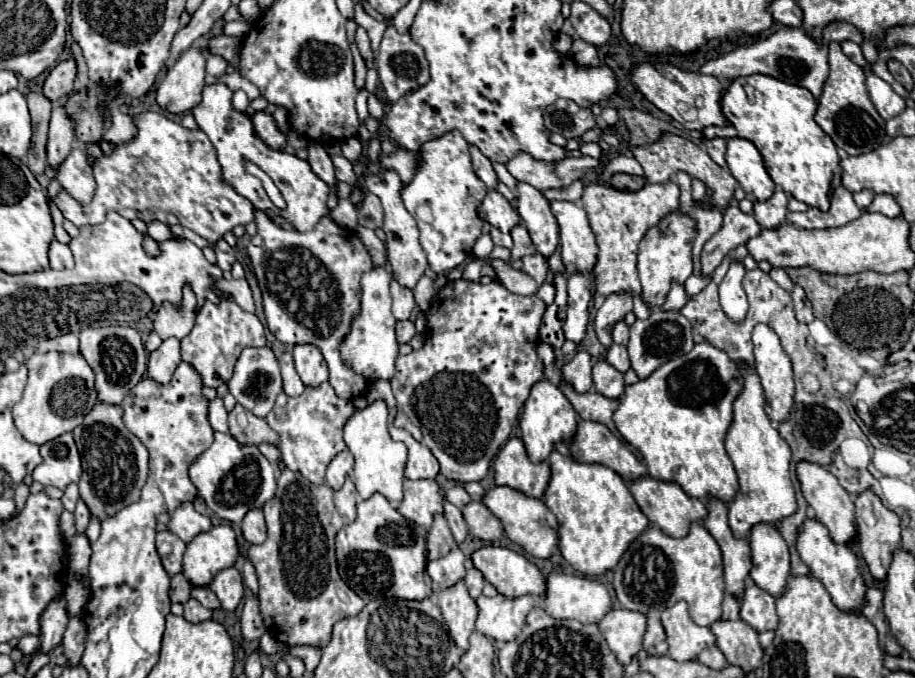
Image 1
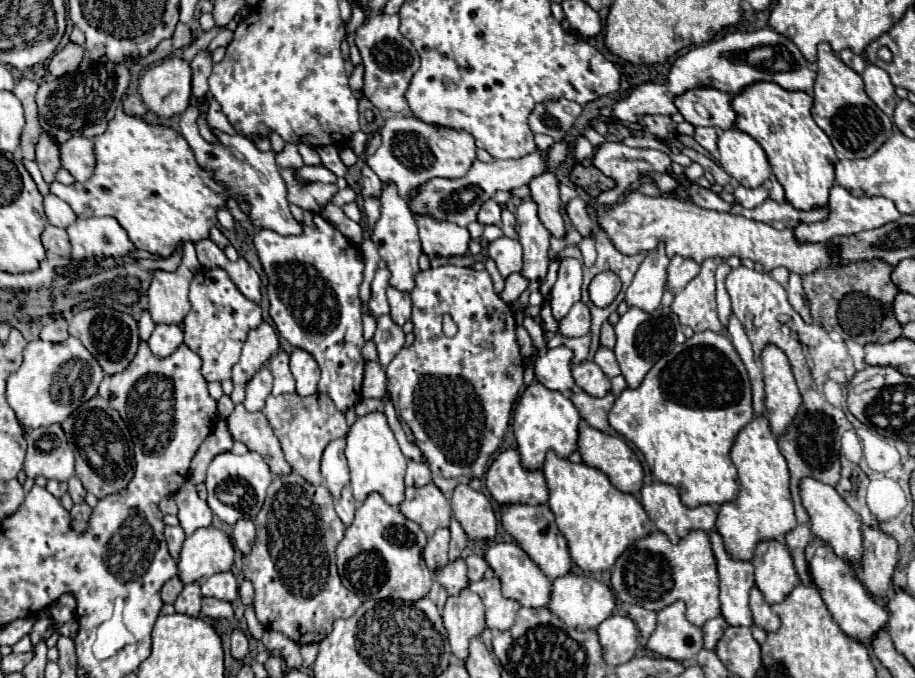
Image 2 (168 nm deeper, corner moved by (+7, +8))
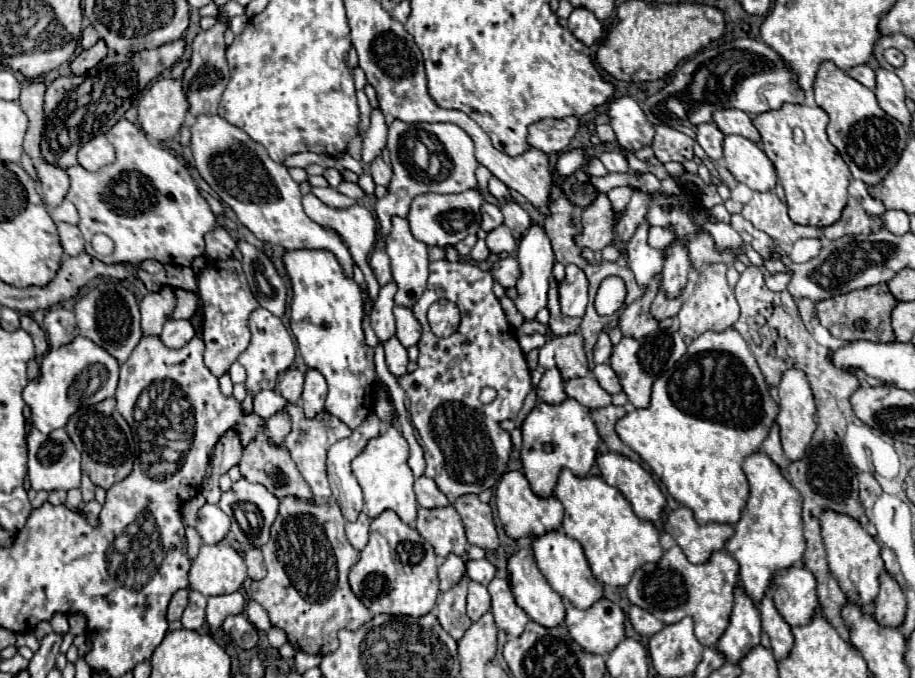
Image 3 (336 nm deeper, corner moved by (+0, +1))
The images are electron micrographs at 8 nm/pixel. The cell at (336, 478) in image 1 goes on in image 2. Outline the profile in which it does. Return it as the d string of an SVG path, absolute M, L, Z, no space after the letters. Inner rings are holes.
M334 439L328 443L328 447L322 455L322 467L320 467L322 479L334 499L340 497L342 487L348 485L348 481L350 481L346 457L344 457L344 445L346 445L344 439Z

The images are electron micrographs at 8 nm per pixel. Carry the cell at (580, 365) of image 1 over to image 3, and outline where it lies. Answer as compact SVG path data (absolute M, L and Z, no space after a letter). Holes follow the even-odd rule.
M547 370L541 378L541 382L537 384L537 396L541 402L545 404L561 404L567 394L563 390L563 380L561 380L561 374L559 370Z

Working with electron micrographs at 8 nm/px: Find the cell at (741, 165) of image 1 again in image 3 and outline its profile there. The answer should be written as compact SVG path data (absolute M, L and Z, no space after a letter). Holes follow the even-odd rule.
M725 136L723 154L727 170L751 190L767 192L777 184L775 166L765 156L765 152L751 140L743 136Z

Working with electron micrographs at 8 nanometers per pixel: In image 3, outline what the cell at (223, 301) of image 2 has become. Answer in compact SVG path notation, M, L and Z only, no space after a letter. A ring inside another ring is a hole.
M235 258L209 262L197 276L199 296L203 304L203 340L205 340L205 364L215 376L221 376L237 360L237 356L249 346L249 328L247 318L259 306L255 296L249 290L241 262Z

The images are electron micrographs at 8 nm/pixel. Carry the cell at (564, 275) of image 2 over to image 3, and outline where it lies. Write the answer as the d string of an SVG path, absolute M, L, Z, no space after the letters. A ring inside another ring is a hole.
M575 264L565 266L565 278L559 284L561 312L571 318L581 318L587 306L587 278Z

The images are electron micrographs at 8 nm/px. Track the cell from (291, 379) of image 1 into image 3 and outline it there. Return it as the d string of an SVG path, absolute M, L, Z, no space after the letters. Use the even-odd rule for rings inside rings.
M289 368L279 382L281 396L289 402L297 402L301 398L301 390L303 390L303 374L297 368Z

